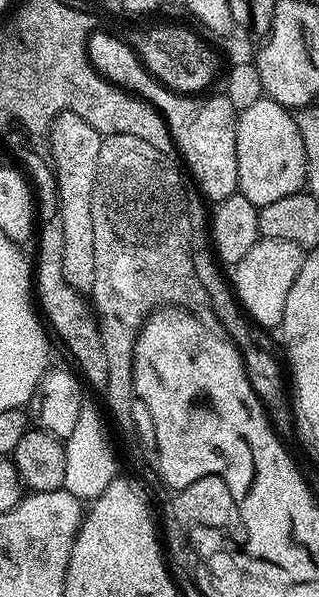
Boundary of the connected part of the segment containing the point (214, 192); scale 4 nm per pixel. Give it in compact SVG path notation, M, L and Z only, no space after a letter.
M223 94L210 95L207 99L205 112L193 120L193 132L189 132L189 140L185 140L185 149L179 153L188 169L193 183L206 201L216 202L223 198L231 198L238 191L237 179L239 178L239 162L235 158L235 134L237 133L237 109L231 106L231 102Z

